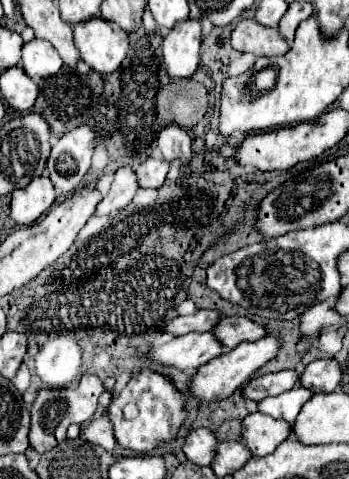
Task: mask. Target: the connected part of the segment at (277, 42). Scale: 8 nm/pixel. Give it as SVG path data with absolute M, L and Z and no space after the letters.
M256 20L238 22L232 32L232 48L238 52L250 52L254 56L280 56L290 50L276 28L262 26Z

